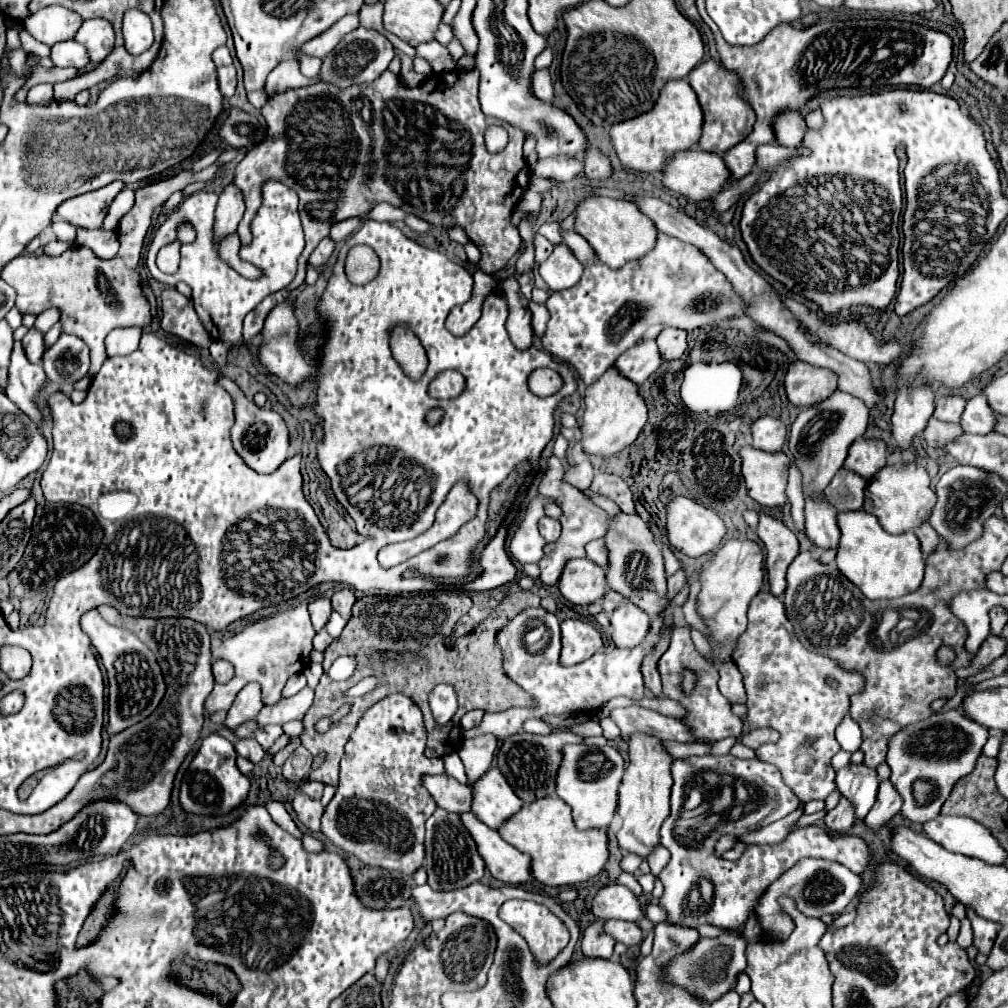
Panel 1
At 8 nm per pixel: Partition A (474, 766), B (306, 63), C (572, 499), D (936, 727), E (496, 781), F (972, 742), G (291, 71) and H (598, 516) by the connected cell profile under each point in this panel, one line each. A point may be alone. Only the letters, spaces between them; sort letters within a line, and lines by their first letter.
A
B
C H
D F
E
G

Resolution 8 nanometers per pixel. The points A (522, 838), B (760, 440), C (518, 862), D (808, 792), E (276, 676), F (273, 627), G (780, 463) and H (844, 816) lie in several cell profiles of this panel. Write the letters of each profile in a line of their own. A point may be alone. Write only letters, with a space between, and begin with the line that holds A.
A
B
C
D
E F
G
H

